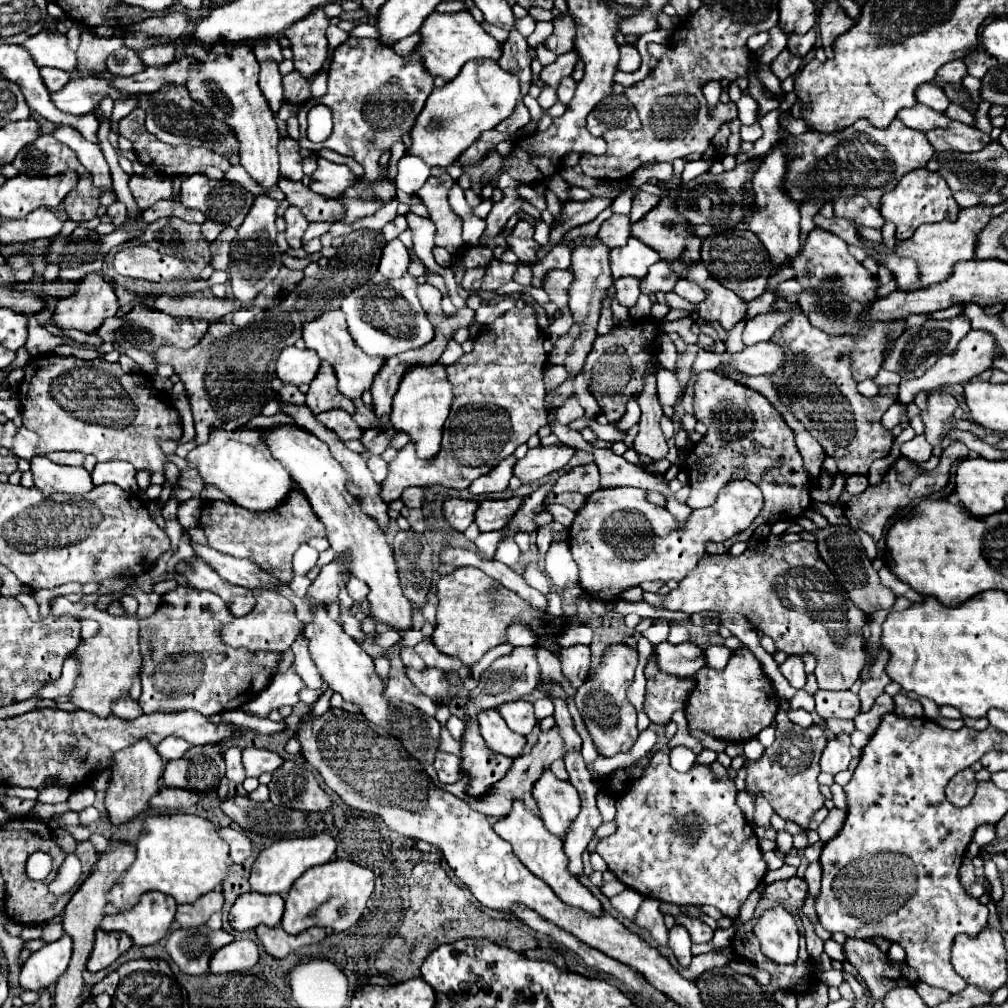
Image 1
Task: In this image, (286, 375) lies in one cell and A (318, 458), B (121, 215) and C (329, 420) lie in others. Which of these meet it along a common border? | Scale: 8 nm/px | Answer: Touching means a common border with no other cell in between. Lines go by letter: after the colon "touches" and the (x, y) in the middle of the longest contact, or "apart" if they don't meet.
A: apart
B: apart
C: apart

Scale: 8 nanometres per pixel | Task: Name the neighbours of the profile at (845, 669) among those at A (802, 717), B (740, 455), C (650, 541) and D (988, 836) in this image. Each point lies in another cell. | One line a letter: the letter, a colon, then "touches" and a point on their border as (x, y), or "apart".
A: apart
B: touches (716, 554)
C: touches (693, 569)
D: apart

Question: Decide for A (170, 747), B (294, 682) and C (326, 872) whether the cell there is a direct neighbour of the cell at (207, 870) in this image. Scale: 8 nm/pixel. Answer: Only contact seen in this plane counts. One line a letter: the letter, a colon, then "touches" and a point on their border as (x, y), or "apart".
A: apart
B: apart
C: apart

